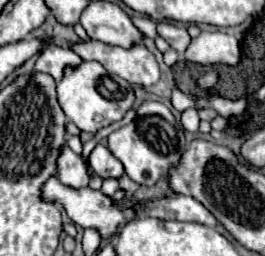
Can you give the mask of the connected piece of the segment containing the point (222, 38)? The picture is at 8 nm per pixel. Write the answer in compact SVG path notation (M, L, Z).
M200 33L184 51L184 59L200 65L236 65L242 59L240 43L226 33Z

